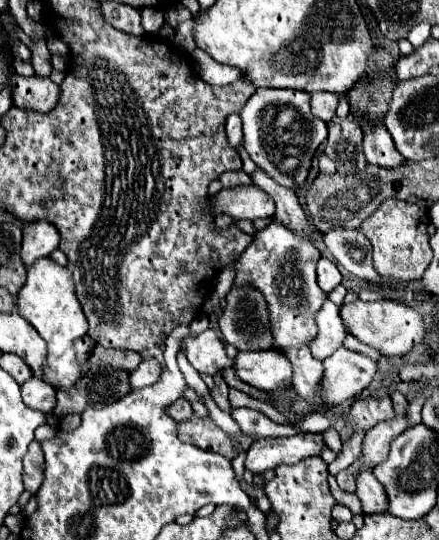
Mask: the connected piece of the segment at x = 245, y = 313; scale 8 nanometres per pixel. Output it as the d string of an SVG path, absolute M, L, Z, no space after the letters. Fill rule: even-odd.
M233 285L225 301L227 303L223 315L219 317L219 327L225 343L235 345L239 351L263 351L275 347L275 339L271 335L269 311L261 291L255 291L251 285Z

